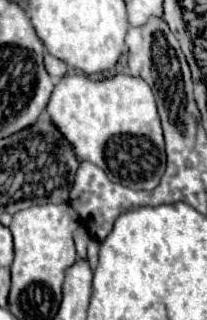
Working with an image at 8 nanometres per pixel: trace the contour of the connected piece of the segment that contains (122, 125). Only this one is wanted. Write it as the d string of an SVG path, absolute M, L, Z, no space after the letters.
M85 74L63 76L51 94L47 114L51 116L51 122L61 130L61 134L71 142L75 154L81 160L89 160L103 168L111 182L123 184L131 190L153 190L161 182L165 172L165 142L155 96L145 80L129 74L115 74L101 80L91 80Z

